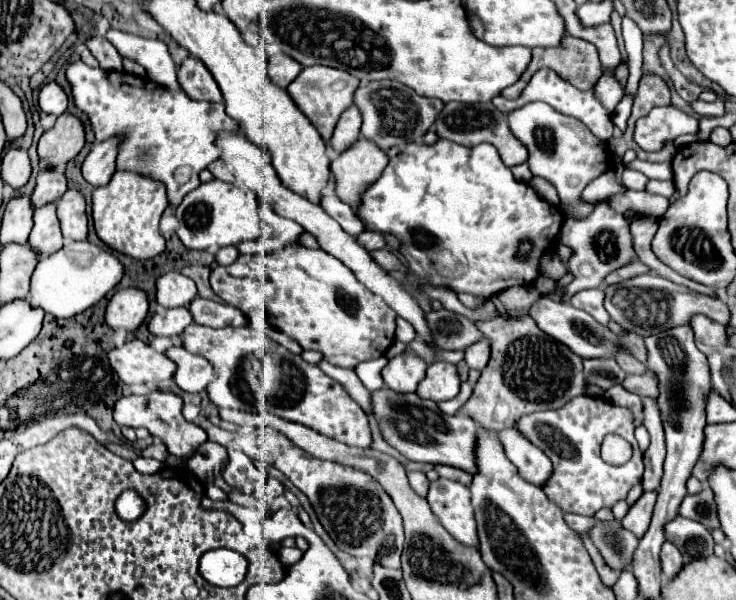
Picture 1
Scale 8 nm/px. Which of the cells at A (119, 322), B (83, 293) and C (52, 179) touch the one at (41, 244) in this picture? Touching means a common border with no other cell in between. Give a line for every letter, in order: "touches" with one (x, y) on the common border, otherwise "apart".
A: apart
B: touches (55, 251)
C: touches (45, 203)

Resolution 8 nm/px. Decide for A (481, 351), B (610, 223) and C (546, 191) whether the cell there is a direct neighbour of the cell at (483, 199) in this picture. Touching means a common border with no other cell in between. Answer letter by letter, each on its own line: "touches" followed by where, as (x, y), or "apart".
A: apart
B: touches (559, 230)
C: touches (540, 196)

